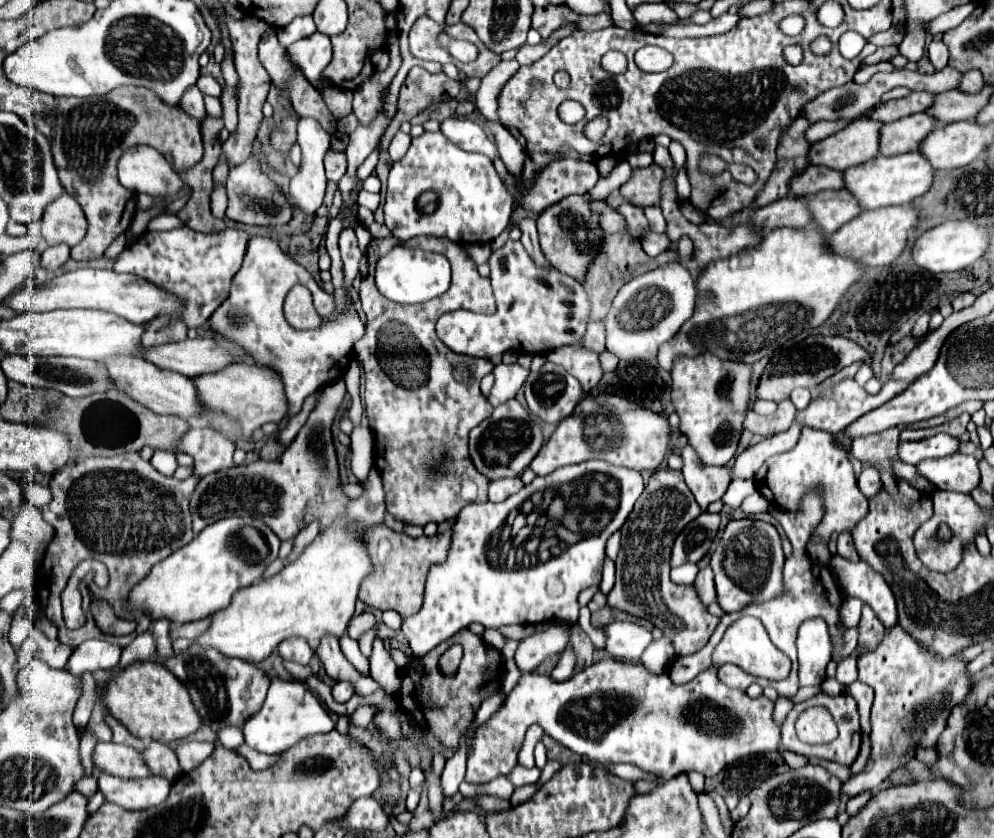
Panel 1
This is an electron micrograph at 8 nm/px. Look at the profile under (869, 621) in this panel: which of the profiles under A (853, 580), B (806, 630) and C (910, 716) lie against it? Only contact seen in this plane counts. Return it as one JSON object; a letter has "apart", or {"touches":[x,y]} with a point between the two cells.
{"A":{"touches":[875,615]},"B":"apart","C":{"touches":[877,644]}}

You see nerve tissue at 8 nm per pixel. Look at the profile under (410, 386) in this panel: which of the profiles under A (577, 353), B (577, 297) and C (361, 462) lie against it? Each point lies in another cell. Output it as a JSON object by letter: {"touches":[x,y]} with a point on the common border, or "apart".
{"A":"apart","B":{"touches":[468,312]},"C":{"touches":[373,442]}}

